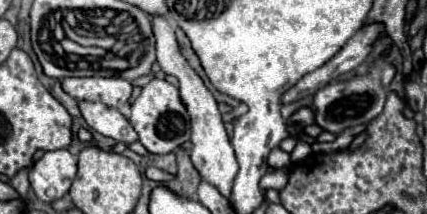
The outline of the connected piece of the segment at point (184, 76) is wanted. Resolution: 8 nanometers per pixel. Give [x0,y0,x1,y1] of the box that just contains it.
[153,16,239,198]

